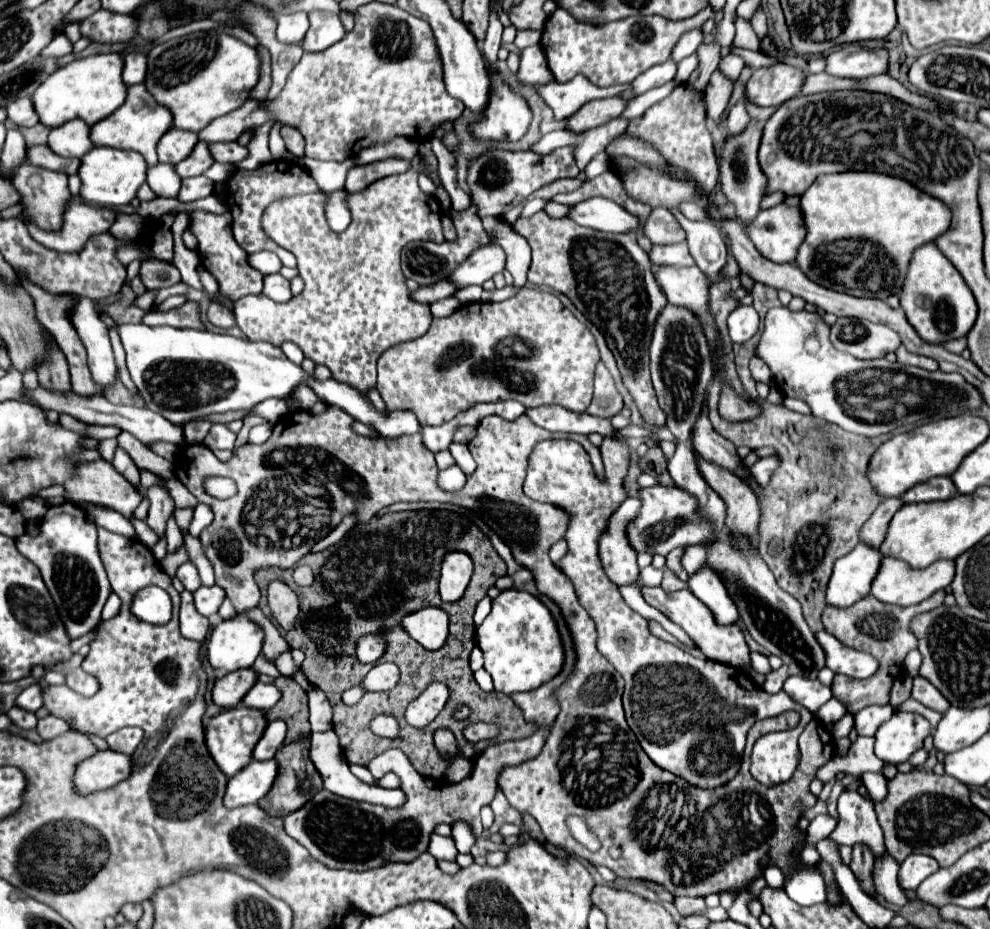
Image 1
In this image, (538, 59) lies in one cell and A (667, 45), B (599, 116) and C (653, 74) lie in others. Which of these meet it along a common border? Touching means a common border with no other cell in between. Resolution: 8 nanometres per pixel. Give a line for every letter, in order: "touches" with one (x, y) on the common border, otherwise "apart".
A: touches (546, 61)
B: apart
C: apart

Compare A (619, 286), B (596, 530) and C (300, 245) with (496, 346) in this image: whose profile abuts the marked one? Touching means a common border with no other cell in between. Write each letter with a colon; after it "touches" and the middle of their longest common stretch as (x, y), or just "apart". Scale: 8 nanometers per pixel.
A: touches (542, 284)
B: touches (556, 405)
C: touches (396, 344)

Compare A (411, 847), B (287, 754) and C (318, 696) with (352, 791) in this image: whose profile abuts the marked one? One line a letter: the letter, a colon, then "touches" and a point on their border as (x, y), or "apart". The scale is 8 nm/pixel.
A: touches (361, 801)
B: touches (314, 764)
C: touches (321, 731)

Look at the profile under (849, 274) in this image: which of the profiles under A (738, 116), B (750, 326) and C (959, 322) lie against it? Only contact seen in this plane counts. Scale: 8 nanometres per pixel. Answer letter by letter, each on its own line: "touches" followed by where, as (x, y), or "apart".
A: apart
B: apart
C: touches (912, 256)

